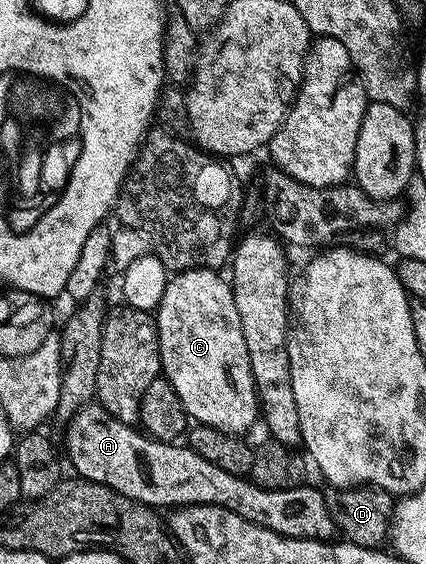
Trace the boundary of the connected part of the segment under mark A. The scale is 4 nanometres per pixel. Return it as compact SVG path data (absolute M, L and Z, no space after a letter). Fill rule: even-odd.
M88 404L80 406L75 411L71 422L67 426L67 454L65 450L65 458L71 461L71 466L80 474L80 479L86 480L88 483L98 483L100 486L107 486L108 489L114 491L114 493L120 496L123 500L129 500L132 498L135 502L144 502L147 506L167 506L166 508L178 508L181 506L227 506L229 512L237 512L237 516L241 516L245 520L249 520L253 524L257 524L261 528L269 528L273 532L277 532L281 536L286 538L318 538L320 542L329 542L333 538L333 523L331 521L331 511L329 509L328 499L322 494L314 490L310 484L304 484L297 488L289 488L288 490L262 490L261 487L256 486L254 482L248 480L246 477L230 474L225 472L223 466L217 461L210 462L203 454L198 454L195 450L190 450L187 446L179 446L183 444L176 444L175 442L159 442L156 438L148 436L142 429L136 428L134 425L126 426L119 418L114 418L112 411L108 407L98 404Z

